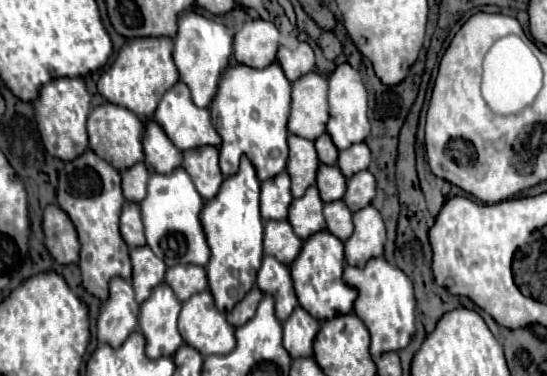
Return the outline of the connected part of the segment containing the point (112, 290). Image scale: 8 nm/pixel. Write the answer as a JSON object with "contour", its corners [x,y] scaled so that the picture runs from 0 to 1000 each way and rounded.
{"contour":[[[207,739],[199,755],[199,798],[192,803],[177,851],[177,899],[207,926],[229,910],[236,883],[250,878],[254,809],[243,761],[225,739]]]}

